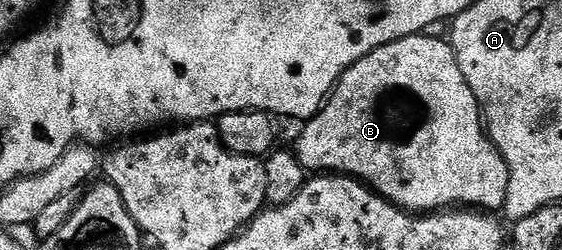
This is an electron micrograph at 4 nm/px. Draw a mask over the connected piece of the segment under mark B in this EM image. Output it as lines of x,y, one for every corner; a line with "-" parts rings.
418,35
404,37
398,41
387,43
375,51
371,51
363,59
359,59
337,82
332,93
329,94
320,111
308,121
304,122
301,138
297,141
295,154
302,167
306,171
328,171
333,175
344,175
354,178
373,190
374,193
390,201
399,209
414,215
428,215
434,211
445,211
450,207
472,207
477,211
501,211
505,208
505,196
507,195
507,183
509,182
509,168
501,153
493,142
489,140
487,130
481,116
481,106
478,105
463,71
459,67
457,57
454,56
450,46
445,45
437,37
430,35

